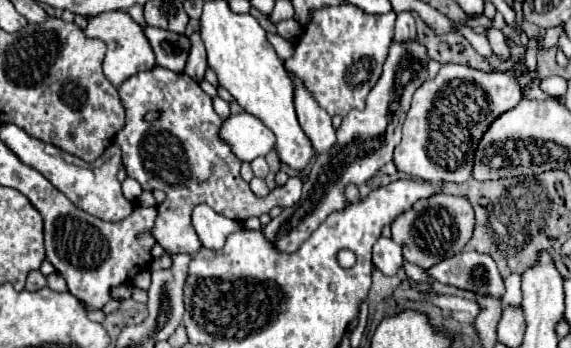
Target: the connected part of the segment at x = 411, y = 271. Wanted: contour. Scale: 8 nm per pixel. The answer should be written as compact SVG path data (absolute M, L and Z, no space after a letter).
M404 260L403 269L406 272L407 277L413 279L414 281L428 282L429 284L434 282L434 280L432 280L432 278L426 274L425 269L422 269L406 260Z

